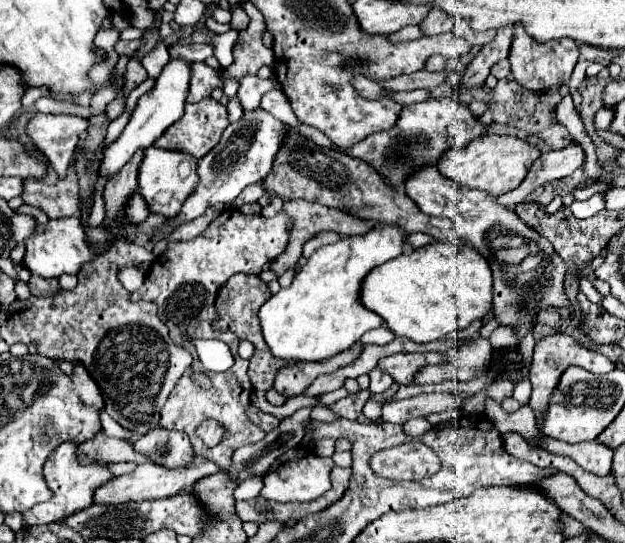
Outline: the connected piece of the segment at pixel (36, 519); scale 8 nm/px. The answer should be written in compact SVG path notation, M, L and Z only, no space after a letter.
M62 443L58 449L54 449L48 459L44 463L44 479L48 489L52 491L52 499L38 503L34 507L30 507L28 511L22 513L24 519L24 527L34 527L34 525L48 525L54 521L62 521L68 515L90 507L92 505L92 495L94 495L94 487L106 483L106 479L112 479L110 471L106 469L106 465L90 465L90 467L82 467L78 463L78 459L74 457L76 453L76 443Z

